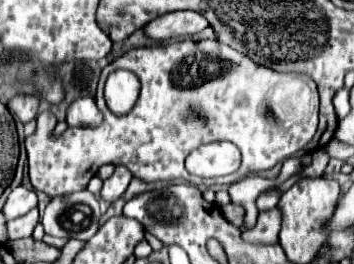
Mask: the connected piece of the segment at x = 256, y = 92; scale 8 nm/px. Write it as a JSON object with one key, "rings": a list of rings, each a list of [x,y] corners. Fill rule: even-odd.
{"rings":[[[179,40],[171,44],[145,46],[135,48],[113,60],[103,68],[95,102],[103,112],[103,124],[97,128],[67,128],[59,138],[53,138],[49,132],[55,128],[55,116],[51,112],[41,112],[37,116],[37,130],[33,136],[25,138],[25,148],[29,156],[29,178],[35,190],[45,192],[49,198],[65,196],[77,190],[85,190],[89,180],[97,174],[97,170],[107,164],[123,164],[131,170],[131,174],[147,184],[151,182],[169,182],[169,180],[185,180],[191,184],[209,184],[205,178],[191,176],[185,170],[185,158],[191,150],[201,144],[229,140],[241,150],[241,168],[225,178],[215,182],[231,184],[245,178],[251,172],[261,172],[273,168],[277,162],[291,158],[301,152],[305,144],[315,136],[317,130],[317,114],[319,114],[319,94],[317,86],[307,74],[279,74],[269,68],[257,66],[241,52],[217,42],[217,40]],[[113,70],[131,70],[141,80],[141,94],[135,108],[125,116],[115,116],[109,112],[103,100],[103,84]]]}

